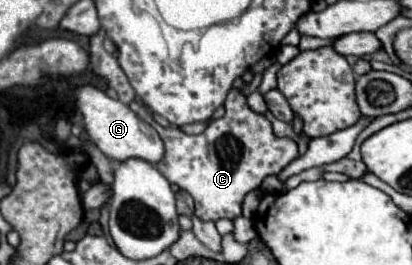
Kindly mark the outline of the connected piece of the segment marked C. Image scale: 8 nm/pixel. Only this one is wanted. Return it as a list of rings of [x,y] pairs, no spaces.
[[[241,89],[229,91],[225,101],[225,115],[211,121],[201,135],[185,135],[179,127],[161,127],[137,99],[131,101],[129,107],[161,135],[165,143],[165,157],[155,167],[169,183],[179,185],[179,189],[193,197],[195,215],[201,221],[239,217],[243,197],[257,189],[267,175],[277,175],[299,157],[297,143],[289,137],[277,137],[269,119],[251,111]]]

